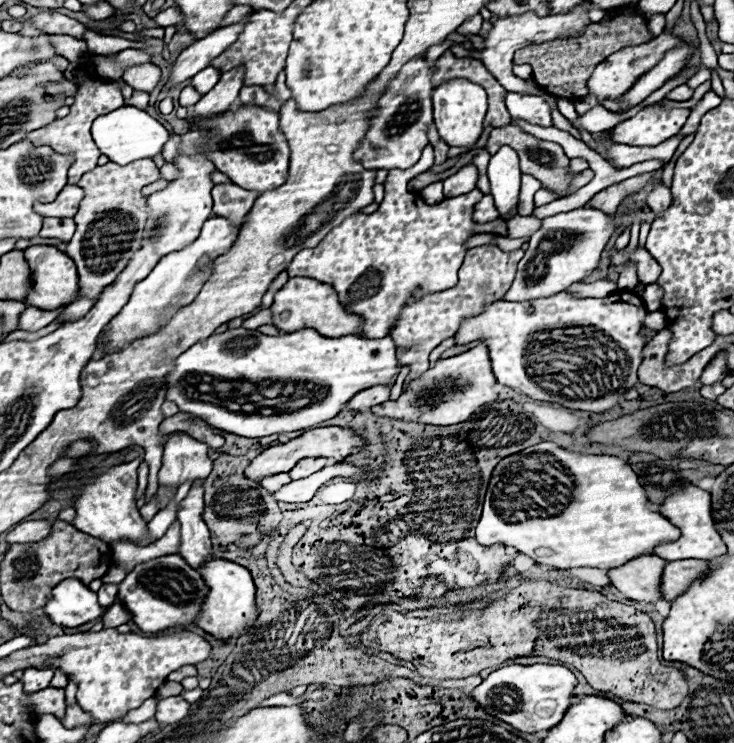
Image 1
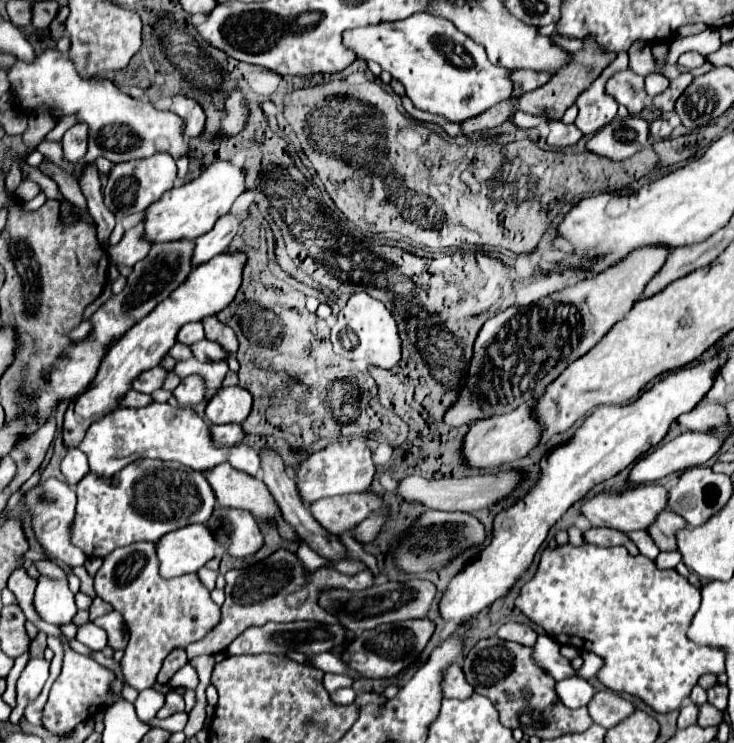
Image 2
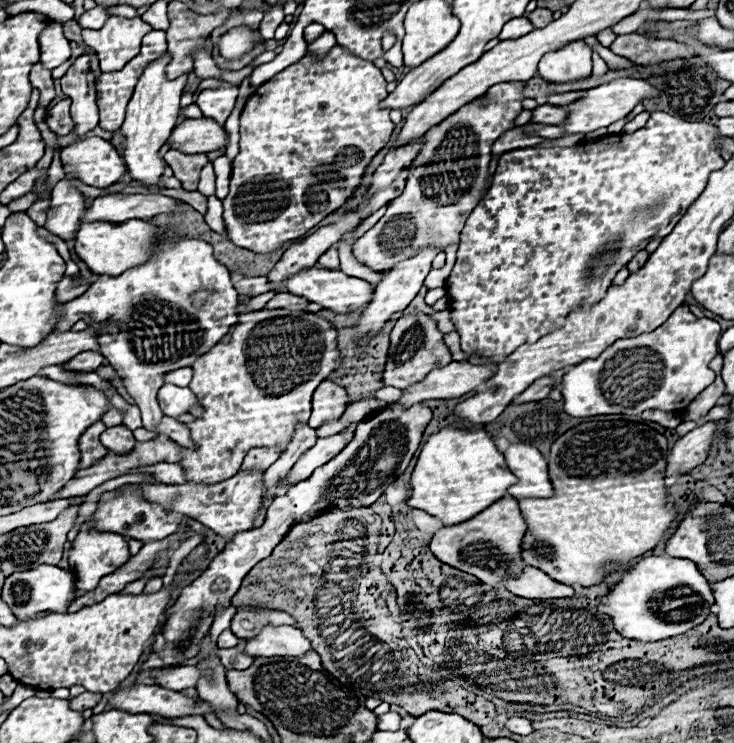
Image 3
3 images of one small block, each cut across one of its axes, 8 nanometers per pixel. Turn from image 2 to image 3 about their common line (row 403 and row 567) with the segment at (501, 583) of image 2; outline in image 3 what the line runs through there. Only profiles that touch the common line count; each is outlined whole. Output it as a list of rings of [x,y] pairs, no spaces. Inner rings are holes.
[[[648,556],[648,558],[642,558],[636,566],[620,574],[618,582],[610,586],[610,594],[602,600],[600,612],[612,616],[612,622],[622,636],[632,640],[654,642],[654,640],[672,638],[696,628],[708,618],[712,604],[714,604],[712,588],[692,560],[672,558],[672,556]]]

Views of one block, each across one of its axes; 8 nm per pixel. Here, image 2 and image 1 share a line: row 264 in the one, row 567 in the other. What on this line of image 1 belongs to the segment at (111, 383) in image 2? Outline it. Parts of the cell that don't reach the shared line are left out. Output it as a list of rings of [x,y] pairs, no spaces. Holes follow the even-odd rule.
[[[210,558],[204,562],[202,568],[198,568],[200,576],[206,580],[206,586],[210,588],[206,600],[204,600],[204,608],[200,610],[196,624],[206,630],[208,634],[212,634],[214,638],[220,640],[228,640],[228,638],[236,638],[240,636],[244,630],[248,630],[254,622],[256,622],[256,586],[252,582],[250,572],[226,558]]]

